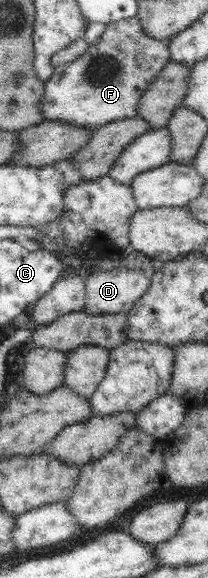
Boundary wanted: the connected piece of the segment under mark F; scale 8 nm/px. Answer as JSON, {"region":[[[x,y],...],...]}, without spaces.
{"region":[[[139,17],[110,22],[97,44],[88,45],[87,50],[70,63],[54,67],[51,78],[44,83],[44,120],[65,121],[93,130],[114,120],[134,117],[138,114],[138,104],[143,93],[171,60],[169,40],[147,36],[142,31]]]}

